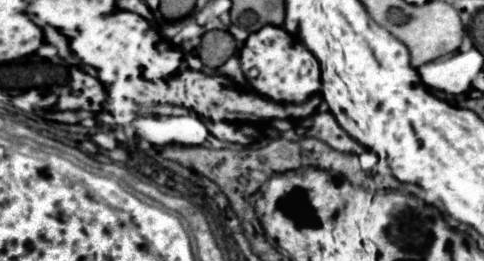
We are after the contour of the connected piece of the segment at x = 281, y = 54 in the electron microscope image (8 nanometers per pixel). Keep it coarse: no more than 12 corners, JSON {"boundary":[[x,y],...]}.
{"boundary":[[282,27],[252,33],[238,59],[266,99],[320,91],[316,57]]}

